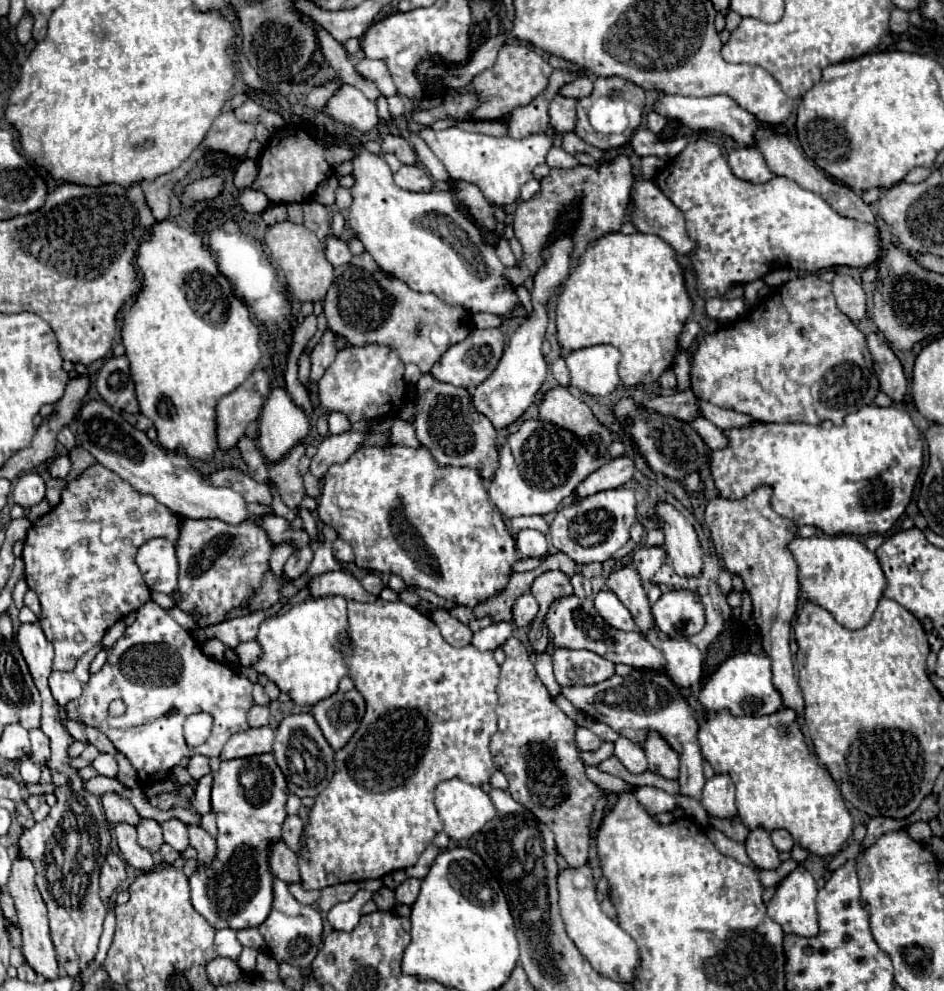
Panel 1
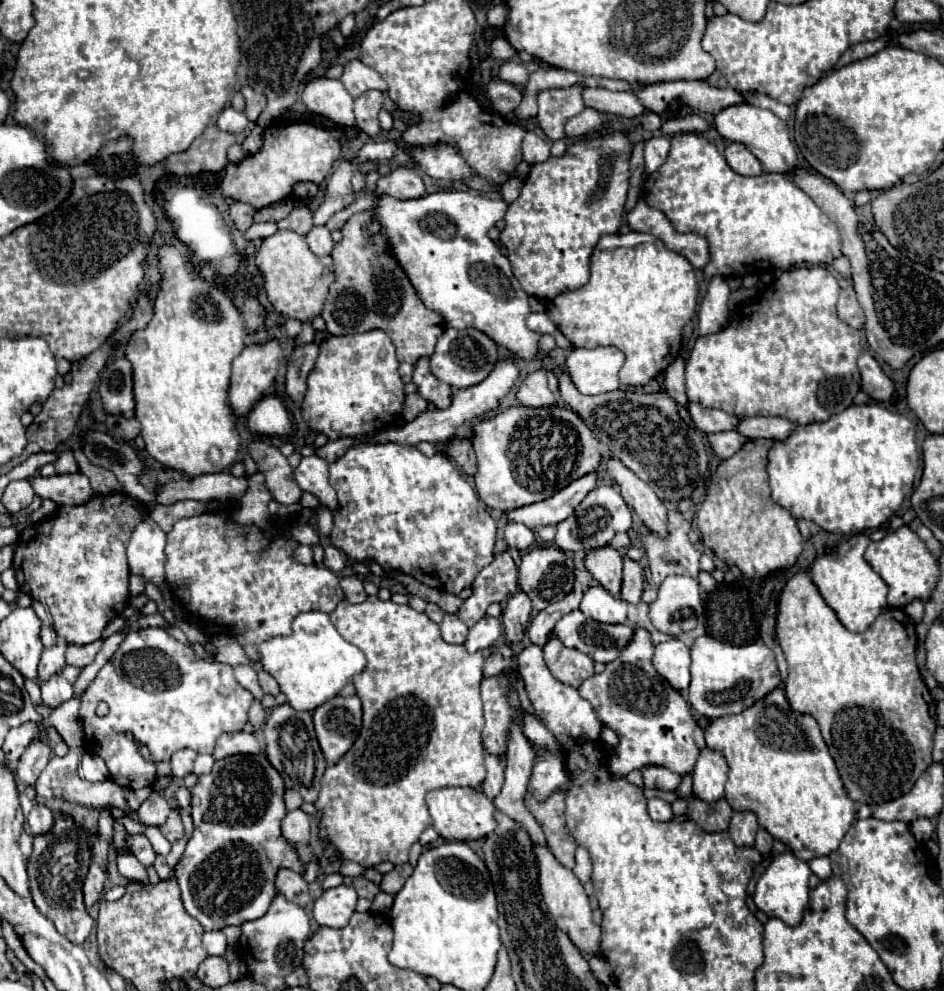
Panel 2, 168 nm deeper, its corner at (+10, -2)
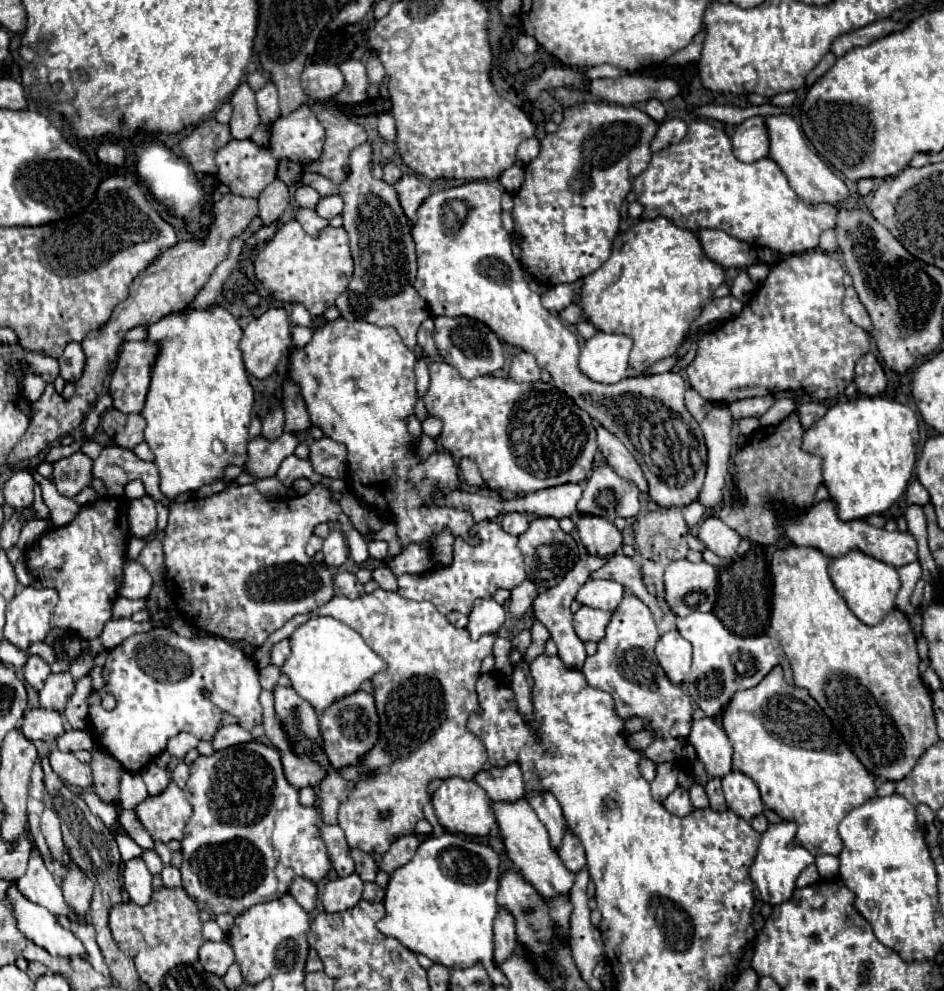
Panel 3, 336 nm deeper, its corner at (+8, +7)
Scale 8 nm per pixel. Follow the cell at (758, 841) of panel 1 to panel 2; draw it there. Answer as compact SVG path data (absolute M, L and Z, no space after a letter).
M749 811L733 813L729 837L733 839L733 843L737 847L753 847L757 831L759 831L759 825L757 825L757 817L753 813L749 813Z

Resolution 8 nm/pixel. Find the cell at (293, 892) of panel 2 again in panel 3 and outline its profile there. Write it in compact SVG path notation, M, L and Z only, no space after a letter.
M295 878L293 884L291 884L291 890L289 894L297 900L297 904L303 908L303 910L313 910L317 908L317 886L305 878Z

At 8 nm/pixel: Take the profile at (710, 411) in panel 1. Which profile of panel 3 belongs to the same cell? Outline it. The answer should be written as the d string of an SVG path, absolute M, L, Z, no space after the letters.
M803 402L803 404L797 408L797 412L799 412L799 418L801 418L803 428L807 430L807 428L811 428L819 418L825 416L827 404L823 404L823 402Z

